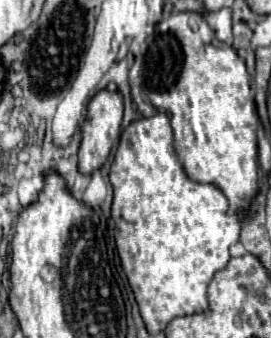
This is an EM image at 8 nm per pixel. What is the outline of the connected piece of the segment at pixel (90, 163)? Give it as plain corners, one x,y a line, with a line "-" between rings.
102,89
98,91
90,103
88,103
88,115
82,123
82,141
80,141
80,153
78,153
78,167
86,175
94,173
104,165
104,161
110,155
110,149
114,141
120,135
120,125
122,125
122,113
124,113
124,99
120,91
108,91

